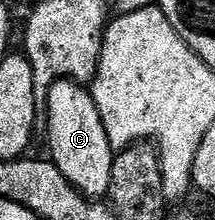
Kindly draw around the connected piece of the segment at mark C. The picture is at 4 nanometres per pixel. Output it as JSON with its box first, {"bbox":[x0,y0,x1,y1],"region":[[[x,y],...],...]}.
{"bbox":[45,81,116,199],"region":[[[58,81],[47,90],[45,102],[47,108],[47,145],[51,148],[50,160],[69,179],[69,183],[84,197],[103,199],[111,191],[111,172],[115,162],[116,150],[111,148],[109,135],[105,135],[105,123],[101,123],[101,115],[97,111],[97,103],[91,97],[90,88],[77,81]]]}

